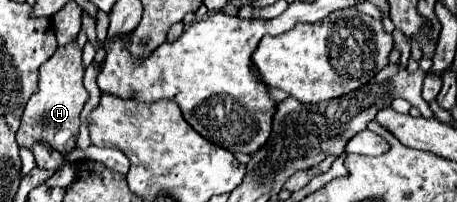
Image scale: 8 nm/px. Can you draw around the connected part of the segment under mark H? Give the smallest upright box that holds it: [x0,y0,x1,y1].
[16,45,88,153]

